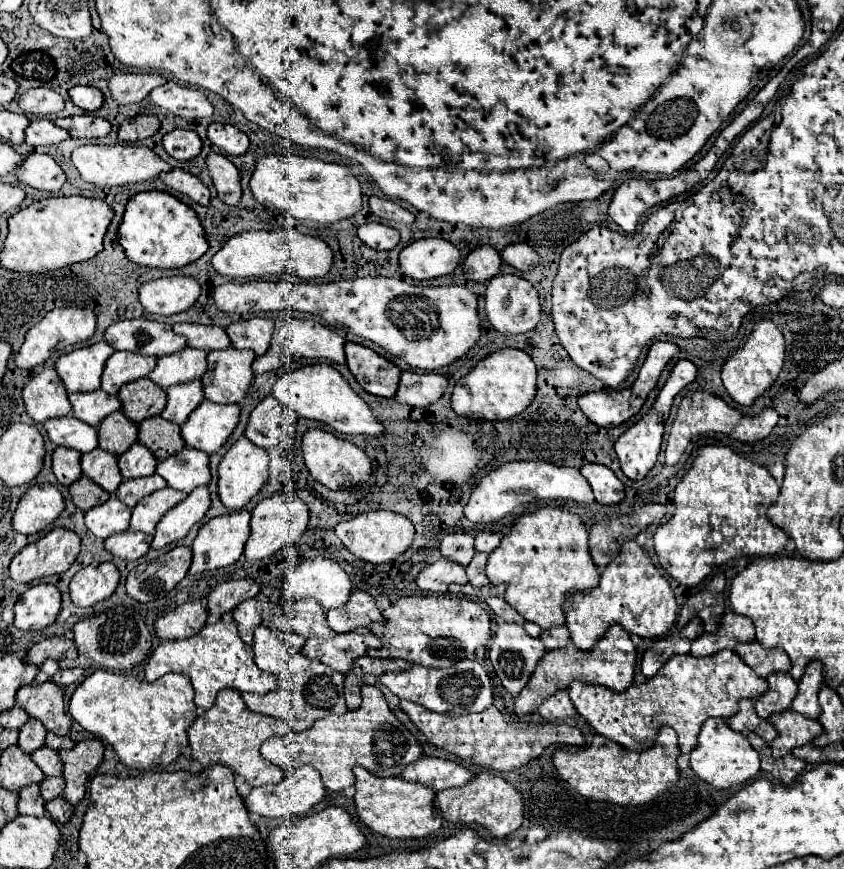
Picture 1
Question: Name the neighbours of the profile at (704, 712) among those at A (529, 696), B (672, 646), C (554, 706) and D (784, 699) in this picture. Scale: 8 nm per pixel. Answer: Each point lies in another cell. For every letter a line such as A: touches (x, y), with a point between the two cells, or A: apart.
A: touches (600, 686)
B: touches (667, 661)
C: touches (572, 702)
D: touches (765, 692)

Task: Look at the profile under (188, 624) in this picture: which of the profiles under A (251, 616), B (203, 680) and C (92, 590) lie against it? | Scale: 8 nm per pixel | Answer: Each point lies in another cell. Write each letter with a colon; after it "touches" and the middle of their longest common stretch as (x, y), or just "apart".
A: apart
B: touches (186, 637)
C: apart

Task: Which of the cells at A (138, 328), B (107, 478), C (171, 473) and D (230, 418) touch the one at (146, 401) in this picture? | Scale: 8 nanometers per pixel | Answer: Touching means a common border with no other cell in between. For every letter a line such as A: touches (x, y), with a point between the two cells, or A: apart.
A: apart
B: apart
C: apart
D: apart

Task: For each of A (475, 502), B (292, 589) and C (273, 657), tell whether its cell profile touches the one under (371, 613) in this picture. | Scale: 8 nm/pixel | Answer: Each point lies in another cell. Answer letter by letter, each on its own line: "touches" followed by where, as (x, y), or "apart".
A: apart
B: touches (343, 604)
C: apart

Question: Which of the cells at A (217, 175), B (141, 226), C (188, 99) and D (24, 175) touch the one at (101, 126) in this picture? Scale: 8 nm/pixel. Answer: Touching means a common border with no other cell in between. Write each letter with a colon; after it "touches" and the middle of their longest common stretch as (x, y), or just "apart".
A: apart
B: apart
C: apart
D: apart

